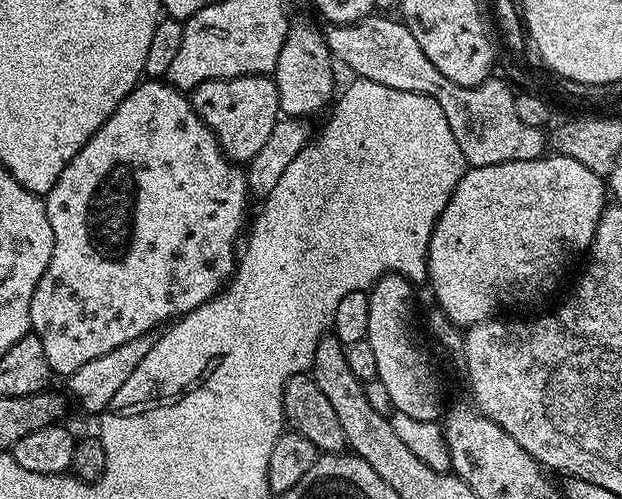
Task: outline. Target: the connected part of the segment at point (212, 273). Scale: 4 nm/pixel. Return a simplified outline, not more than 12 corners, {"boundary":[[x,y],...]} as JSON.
{"boundary":[[145,79],[44,198],[62,375],[216,297],[251,194]]}

